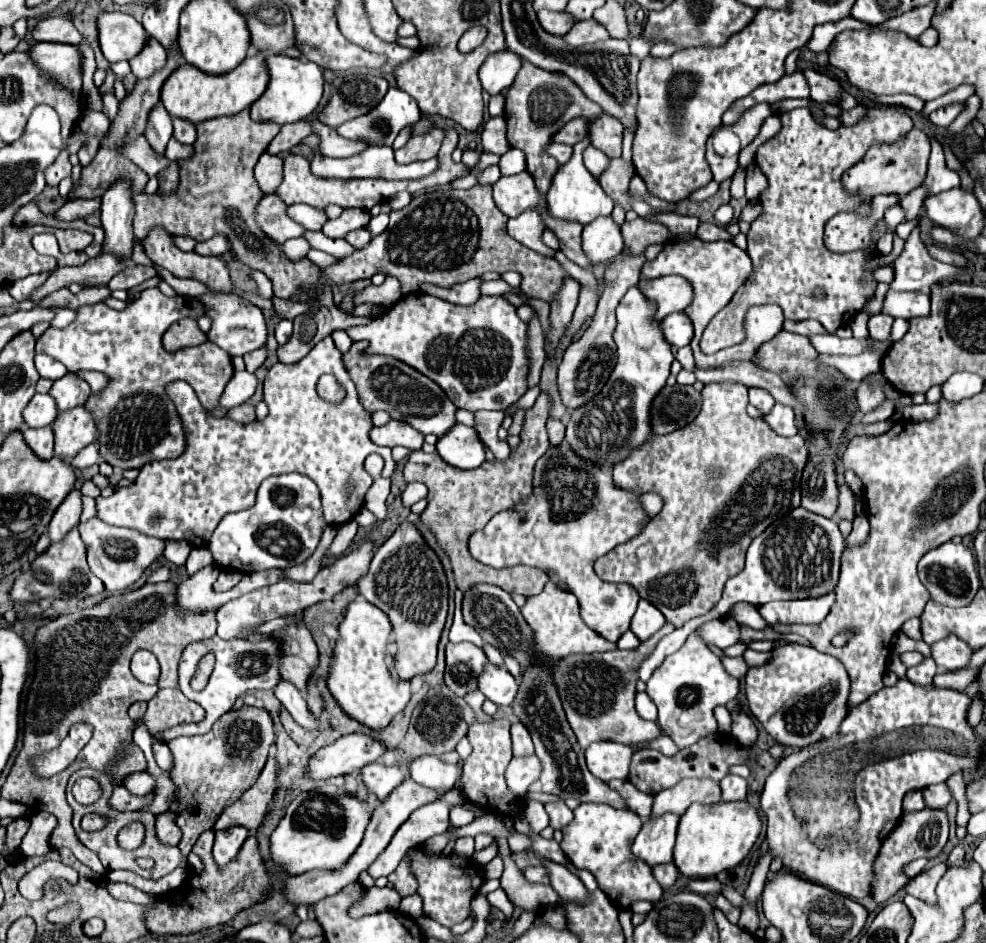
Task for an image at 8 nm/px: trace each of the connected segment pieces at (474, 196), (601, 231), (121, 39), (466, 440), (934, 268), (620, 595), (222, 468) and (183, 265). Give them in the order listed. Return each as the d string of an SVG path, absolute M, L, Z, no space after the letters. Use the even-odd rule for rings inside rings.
M474 186L470 190L444 188L444 190L420 194L420 196L412 198L412 202L406 208L390 214L390 224L380 236L372 238L370 244L366 244L364 248L360 248L352 256L326 268L324 276L326 276L328 284L332 286L334 282L336 284L338 282L354 282L360 278L372 278L374 274L382 272L386 276L398 278L402 282L402 292L410 294L410 292L418 292L420 282L454 286L454 284L466 282L470 278L478 278L486 272L504 274L508 270L514 270L522 276L522 282L520 282L522 292L526 292L530 298L538 298L538 300L544 300L550 304L552 294L556 294L556 290L564 284L564 278L568 278L568 272L564 270L564 266L556 258L542 256L542 254L526 248L524 244L516 242L514 238L510 238L506 232L506 222L508 222L508 216L504 216L498 210L498 206L494 204L492 186Z
M610 216L596 218L594 222L584 226L582 232L582 250L588 254L592 266L608 262L616 258L624 248L620 226L614 224Z
M102 12L98 16L98 42L108 62L130 60L146 44L146 32L130 14Z
M456 424L448 434L440 436L436 450L448 464L460 470L472 470L484 462L484 446L476 430L464 424Z
M916 226L910 236L904 242L904 250L900 256L892 262L894 268L894 280L890 284L892 290L930 290L938 282L948 282L948 280L958 280L958 270L956 266L936 262L922 238L920 238L920 226Z
M558 446L548 448L536 462L532 496L518 504L516 510L500 512L482 530L476 530L468 540L468 550L472 558L492 568L524 564L556 572L578 598L586 626L602 638L618 642L630 628L640 596L629 584L600 580L592 574L592 566L600 556L640 534L648 520L640 498L616 488L612 474L576 456L570 448Z
M330 336L324 338L322 342L318 342L318 344L306 354L304 360L300 360L300 362L296 362L296 364L280 364L280 362L278 362L278 364L274 364L274 366L268 370L268 374L266 374L263 383L263 400L267 404L269 412L268 416L264 418L264 422L254 420L252 424L240 424L240 422L232 422L232 418L226 418L226 416L224 416L224 418L216 418L216 416L208 414L208 412L202 408L202 404L198 402L198 398L196 398L192 386L186 384L184 380L170 382L170 384L166 386L166 394L168 394L168 400L174 402L176 412L180 414L182 428L184 428L184 436L186 436L186 448L184 448L184 452L182 452L176 460L154 460L154 462L144 464L144 466L140 468L140 476L136 478L136 482L134 482L132 486L128 486L128 488L118 488L110 498L102 498L102 496L96 498L96 502L98 502L98 518L104 520L104 522L108 522L108 524L112 524L112 526L132 528L132 530L138 530L140 534L154 536L154 538L160 538L160 540L186 540L186 542L190 542L192 546L206 546L206 544L208 544L208 538L210 538L212 532L216 530L216 526L218 526L218 522L222 520L222 516L226 516L228 512L246 510L246 508L254 506L256 492L258 492L258 486L262 484L262 480L266 480L268 476L280 476L280 474L288 474L288 472L298 472L298 474L308 476L310 480L316 482L316 486L320 488L320 494L322 494L322 508L324 508L326 524L330 524L330 526L340 526L340 524L344 524L344 522L348 522L348 520L352 520L352 518L356 516L356 512L364 506L364 494L366 494L366 490L372 486L372 476L364 470L364 460L366 460L366 456L372 454L372 452L376 452L376 454L380 454L380 456L384 458L384 470L382 470L382 476L384 476L384 478L390 478L392 472L394 472L394 460L392 460L390 448L376 446L376 444L368 438L368 432L370 432L370 428L372 428L372 418L370 418L370 414L360 406L358 394L356 394L356 388L354 388L354 382L350 380L350 376L348 376L344 364L342 364L342 352L334 346L334 342L332 342ZM322 374L334 374L334 376L338 376L338 382L344 386L344 392L346 392L344 404L324 404L324 400L318 396L316 384L318 384L318 378L320 378ZM348 480L354 482L354 492L352 492L352 496L346 496L346 482L348 482ZM154 516L160 516L160 520L152 524L150 520L152 520Z
M154 226L152 232L148 232L148 236L142 240L144 244L144 252L146 256L154 262L160 264L162 268L166 268L168 272L172 272L178 278L196 278L200 282L204 282L208 288L218 290L218 292L234 292L234 286L230 282L230 270L228 270L228 262L224 262L220 256L200 256L196 252L182 252L176 248L174 238L162 228L162 226Z

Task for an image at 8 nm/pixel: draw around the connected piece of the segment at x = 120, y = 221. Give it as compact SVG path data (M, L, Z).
M128 180L116 182L108 194L102 196L102 228L104 228L104 244L102 254L116 254L118 258L130 258L132 254L132 190Z

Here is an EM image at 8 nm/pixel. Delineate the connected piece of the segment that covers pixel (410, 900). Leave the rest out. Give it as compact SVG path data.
M412 894L412 896L406 896L402 898L400 902L400 912L402 914L408 914L412 918L420 918L422 916L422 898L418 894Z

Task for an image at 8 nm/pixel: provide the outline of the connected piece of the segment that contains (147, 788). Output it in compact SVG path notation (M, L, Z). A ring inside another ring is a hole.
M134 772L124 778L122 786L134 796L146 796L156 790L156 784L158 784L158 780L154 776L150 776L148 772Z

